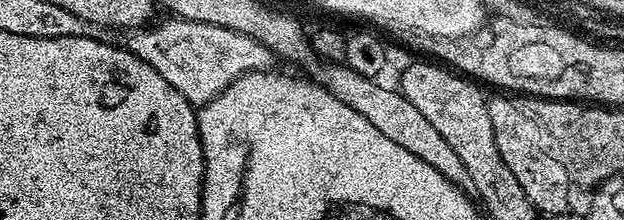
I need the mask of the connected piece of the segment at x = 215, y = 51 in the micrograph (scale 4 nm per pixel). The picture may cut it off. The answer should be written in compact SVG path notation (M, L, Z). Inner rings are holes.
M165 16L165 21L157 20L142 29L131 30L127 34L126 48L138 59L142 59L178 95L182 95L193 107L210 103L234 79L247 73L263 73L273 68L274 54L258 39L230 27L218 27L201 21L188 21L185 17Z

